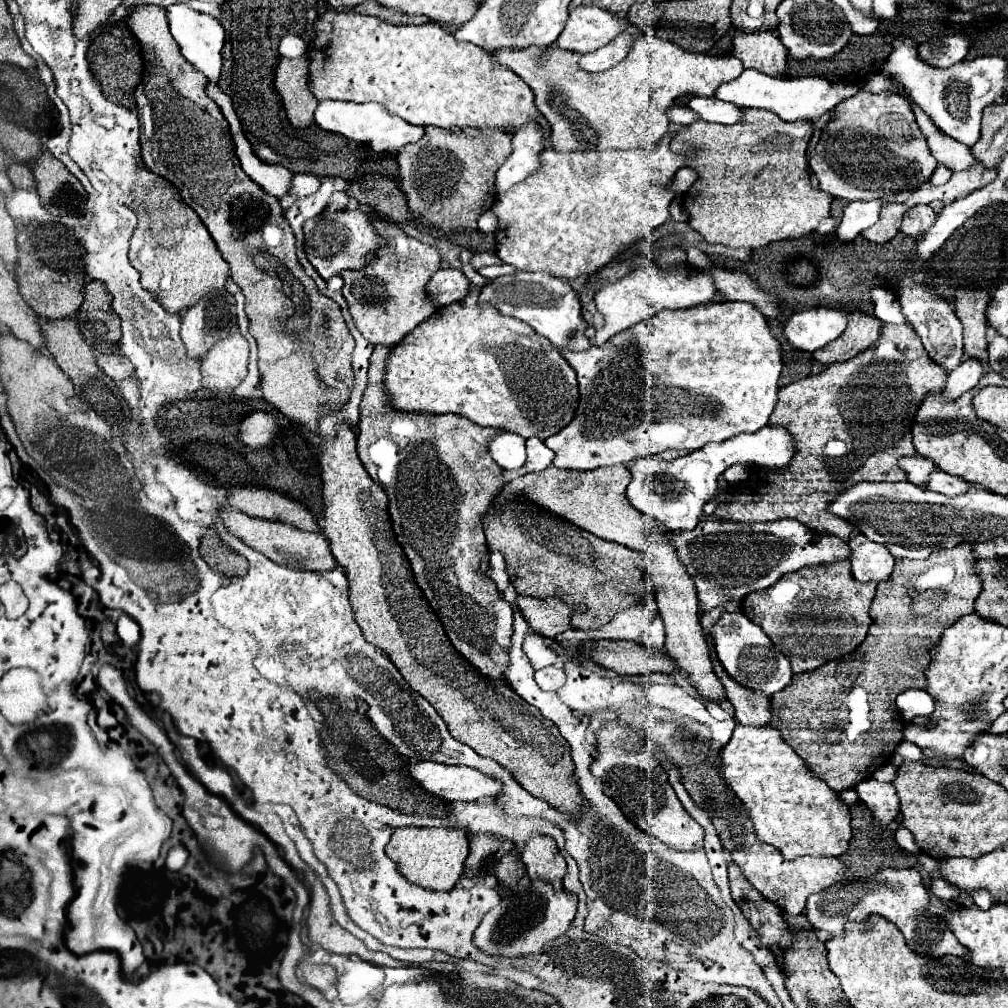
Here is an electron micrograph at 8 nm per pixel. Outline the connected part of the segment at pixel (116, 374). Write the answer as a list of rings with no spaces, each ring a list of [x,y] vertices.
[[[97,355],[97,365],[113,381],[121,381],[125,377],[133,377],[133,365],[123,355]]]

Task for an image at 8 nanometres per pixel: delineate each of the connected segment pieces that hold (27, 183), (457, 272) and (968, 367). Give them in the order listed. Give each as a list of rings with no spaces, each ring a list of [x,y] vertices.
[[[13,161],[13,163],[7,165],[7,175],[9,175],[9,179],[11,179],[11,183],[15,187],[27,189],[27,191],[35,189],[35,177],[33,177],[33,173],[31,173],[31,169],[27,165]]]
[[[439,269],[427,283],[427,297],[435,307],[445,307],[461,301],[469,291],[469,279],[461,269]]]
[[[977,359],[963,361],[957,369],[953,369],[947,375],[947,381],[945,381],[945,387],[943,387],[943,397],[947,401],[957,399],[959,395],[963,395],[971,387],[975,387],[977,381],[981,379],[981,375],[983,375],[983,367]]]

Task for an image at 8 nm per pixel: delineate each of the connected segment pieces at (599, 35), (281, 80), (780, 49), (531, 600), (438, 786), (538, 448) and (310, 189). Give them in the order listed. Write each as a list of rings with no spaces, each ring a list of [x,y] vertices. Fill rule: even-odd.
[[[581,5],[571,9],[567,25],[557,37],[557,45],[577,53],[591,53],[615,39],[627,23],[629,21],[625,17],[619,17],[607,9]]]
[[[281,59],[275,75],[275,89],[283,99],[283,107],[289,123],[295,129],[305,129],[313,123],[317,99],[309,91],[307,75],[309,59]]]
[[[733,31],[733,55],[747,69],[757,69],[771,77],[785,75],[787,51],[775,31]]]
[[[517,595],[515,603],[521,609],[529,627],[547,639],[553,639],[555,635],[571,629],[569,617],[573,615],[573,607],[563,603],[559,597],[535,599],[535,597]]]
[[[419,761],[409,763],[407,773],[427,793],[445,801],[477,801],[483,797],[495,797],[501,791],[501,783],[495,779],[459,765]]]
[[[529,437],[527,439],[527,461],[525,461],[525,469],[531,471],[543,471],[545,467],[549,467],[553,461],[553,451],[549,447],[545,447],[543,441],[539,441],[537,437]]]
[[[301,173],[301,175],[293,175],[289,195],[305,197],[305,195],[313,195],[317,189],[319,189],[319,177],[311,173]]]

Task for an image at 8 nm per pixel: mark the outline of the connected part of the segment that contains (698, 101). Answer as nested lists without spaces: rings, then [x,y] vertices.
[[[693,97],[687,103],[687,107],[693,109],[703,121],[711,121],[711,123],[733,125],[733,123],[737,123],[737,121],[743,119],[741,107],[737,107],[733,103],[719,101],[715,97]]]

